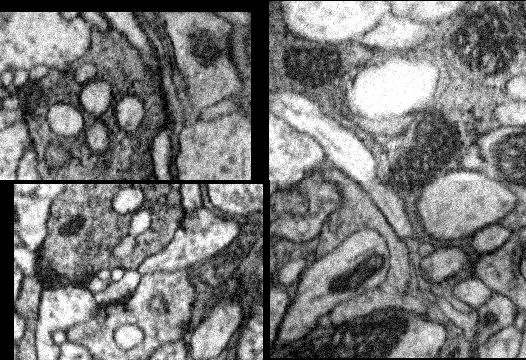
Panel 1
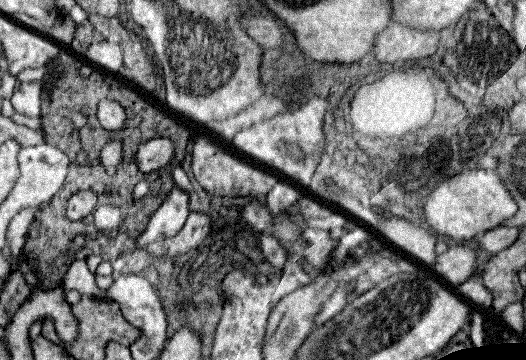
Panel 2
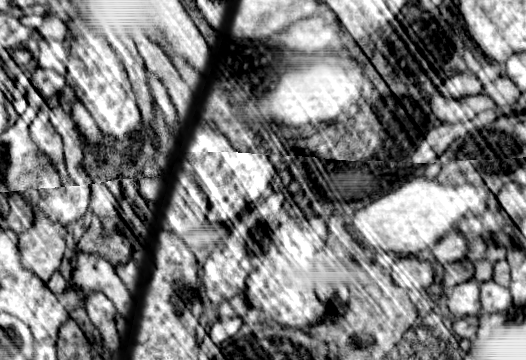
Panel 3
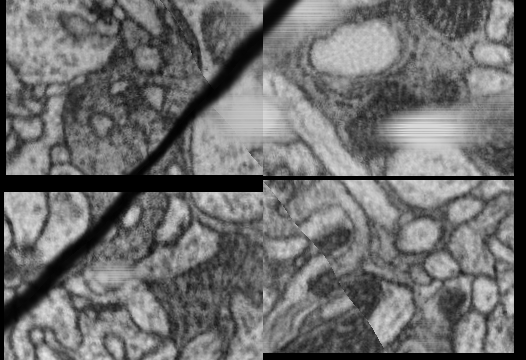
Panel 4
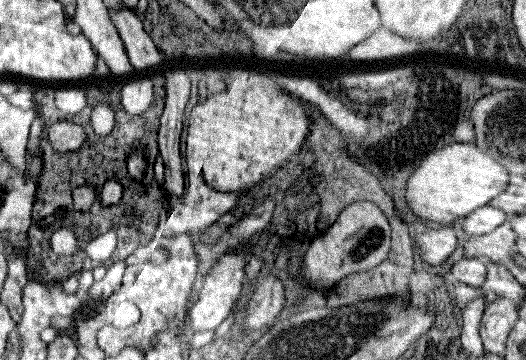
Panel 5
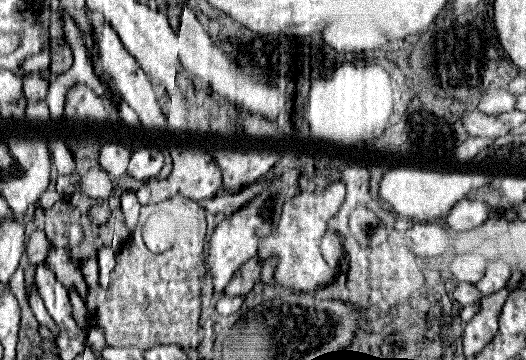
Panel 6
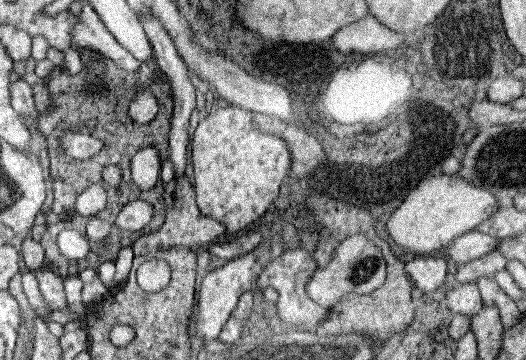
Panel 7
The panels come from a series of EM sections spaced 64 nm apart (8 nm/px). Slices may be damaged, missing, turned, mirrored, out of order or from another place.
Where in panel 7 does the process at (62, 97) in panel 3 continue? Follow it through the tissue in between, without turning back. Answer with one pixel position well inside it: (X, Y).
(47, 123)

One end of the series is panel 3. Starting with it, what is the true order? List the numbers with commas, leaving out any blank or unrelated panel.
3, 6, 7, 5, 1, 4, 2

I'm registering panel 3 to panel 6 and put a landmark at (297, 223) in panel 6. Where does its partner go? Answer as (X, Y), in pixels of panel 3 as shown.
(280, 257)

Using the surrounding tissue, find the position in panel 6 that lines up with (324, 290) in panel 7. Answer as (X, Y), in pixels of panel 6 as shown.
(329, 249)

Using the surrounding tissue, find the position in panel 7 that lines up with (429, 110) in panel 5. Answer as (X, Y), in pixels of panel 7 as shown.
(423, 141)

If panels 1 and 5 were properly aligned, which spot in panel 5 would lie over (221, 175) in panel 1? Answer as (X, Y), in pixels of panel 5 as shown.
(239, 133)

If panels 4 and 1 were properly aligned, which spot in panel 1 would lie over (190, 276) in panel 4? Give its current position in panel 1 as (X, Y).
(199, 266)

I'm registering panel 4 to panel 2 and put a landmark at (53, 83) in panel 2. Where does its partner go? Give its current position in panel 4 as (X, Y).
(77, 103)

